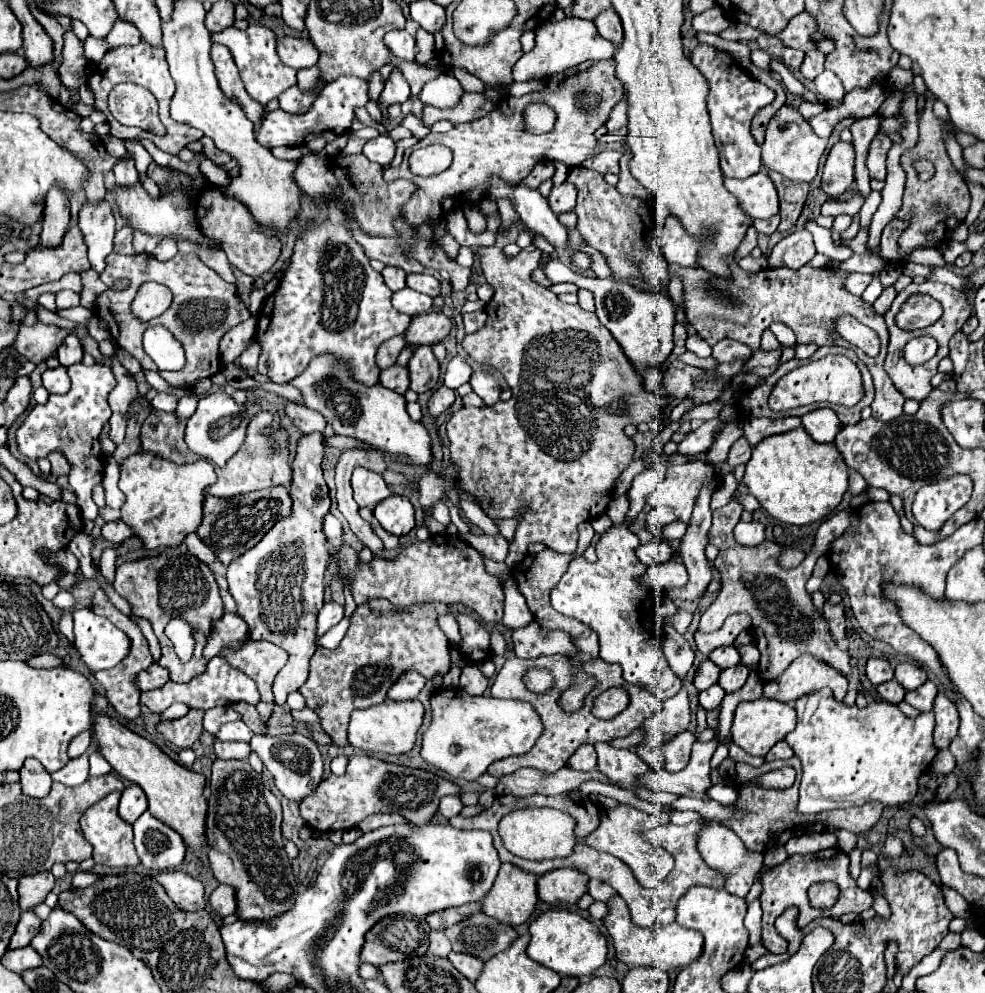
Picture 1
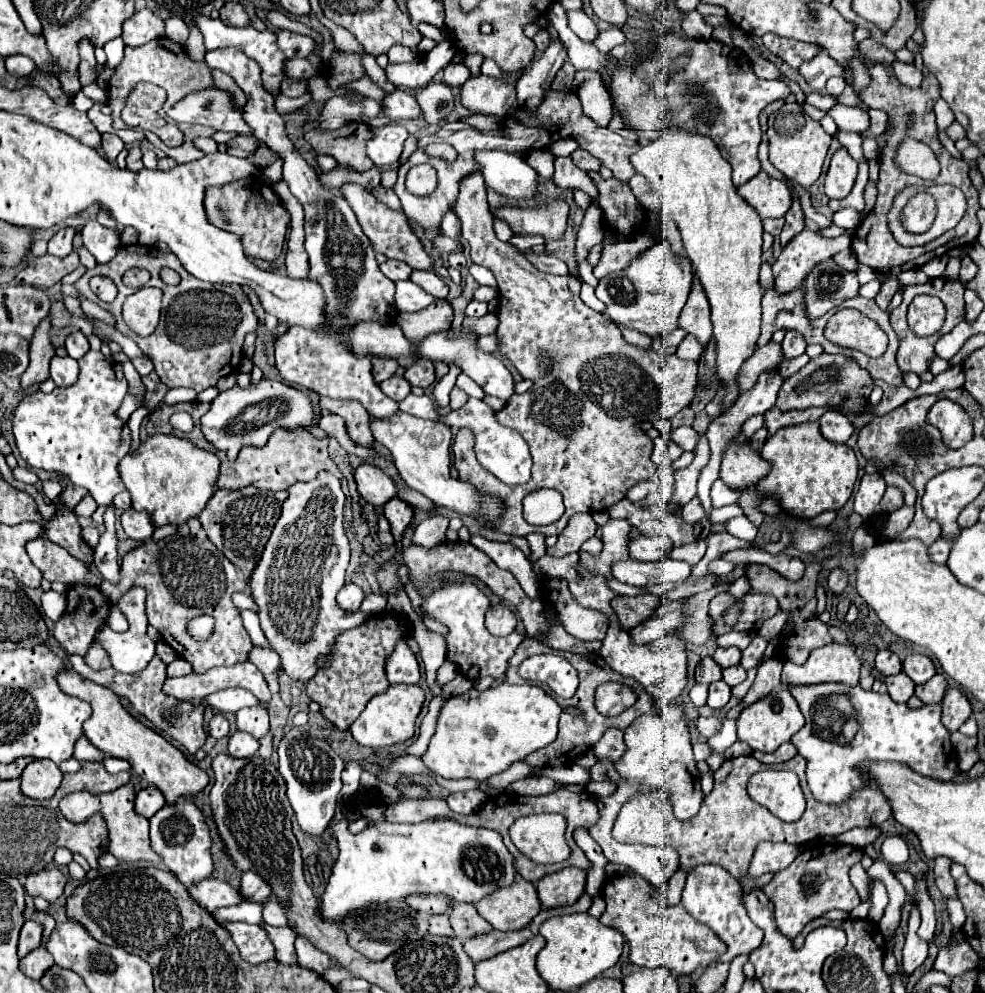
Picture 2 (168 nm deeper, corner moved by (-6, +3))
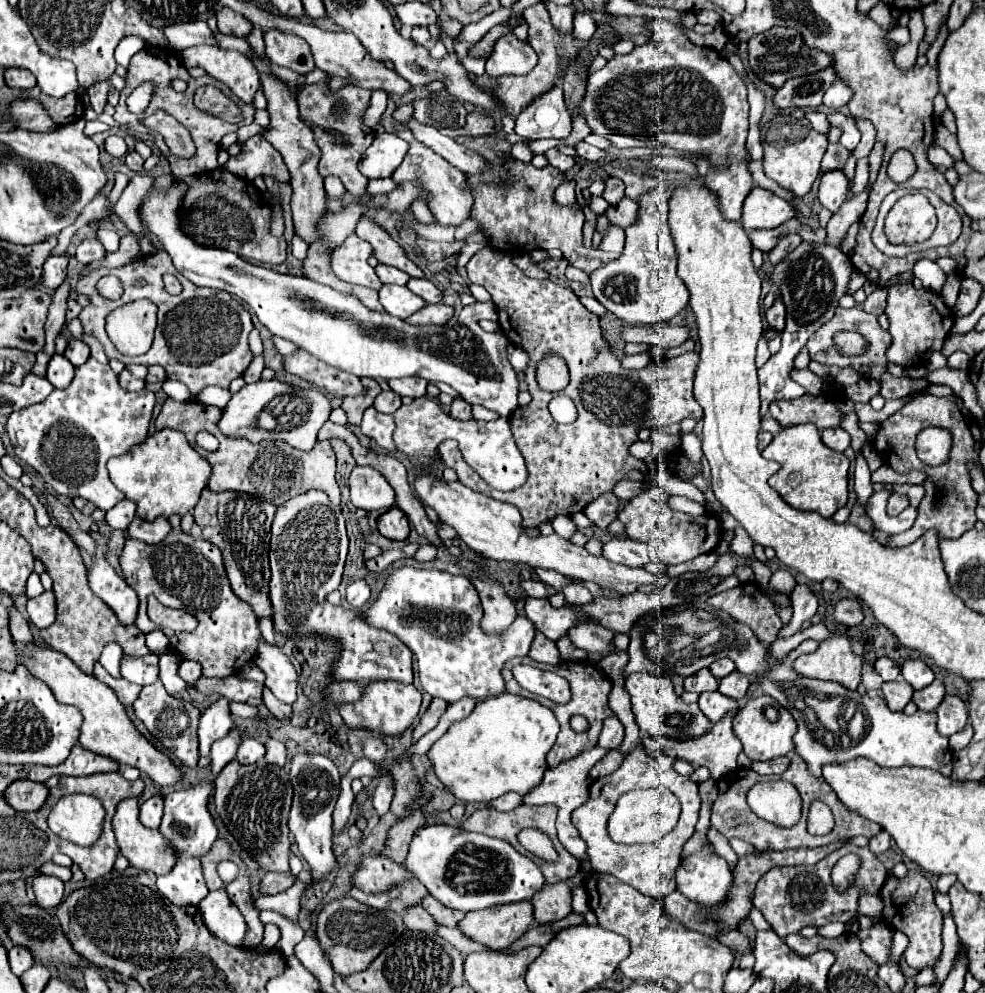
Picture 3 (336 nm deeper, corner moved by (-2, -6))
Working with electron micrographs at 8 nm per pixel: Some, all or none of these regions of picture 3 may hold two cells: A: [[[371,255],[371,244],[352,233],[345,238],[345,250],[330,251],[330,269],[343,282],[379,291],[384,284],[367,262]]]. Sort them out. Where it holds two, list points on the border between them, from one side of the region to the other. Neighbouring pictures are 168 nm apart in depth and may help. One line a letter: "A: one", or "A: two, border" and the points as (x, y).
A: one

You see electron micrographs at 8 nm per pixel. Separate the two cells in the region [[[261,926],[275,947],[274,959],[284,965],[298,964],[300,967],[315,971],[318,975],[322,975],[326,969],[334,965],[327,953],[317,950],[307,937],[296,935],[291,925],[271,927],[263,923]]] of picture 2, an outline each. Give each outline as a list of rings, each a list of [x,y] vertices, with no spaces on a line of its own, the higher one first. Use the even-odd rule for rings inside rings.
[[[261,924],[263,930],[267,932],[269,940],[275,947],[275,957],[277,961],[284,965],[296,965],[297,954],[295,954],[294,941],[296,934],[291,925],[284,927],[271,927],[268,924]]]
[[[296,935],[294,946],[295,954],[297,954],[297,964],[300,967],[322,975],[326,969],[334,965],[332,958],[328,957],[327,953],[317,950],[307,937]]]

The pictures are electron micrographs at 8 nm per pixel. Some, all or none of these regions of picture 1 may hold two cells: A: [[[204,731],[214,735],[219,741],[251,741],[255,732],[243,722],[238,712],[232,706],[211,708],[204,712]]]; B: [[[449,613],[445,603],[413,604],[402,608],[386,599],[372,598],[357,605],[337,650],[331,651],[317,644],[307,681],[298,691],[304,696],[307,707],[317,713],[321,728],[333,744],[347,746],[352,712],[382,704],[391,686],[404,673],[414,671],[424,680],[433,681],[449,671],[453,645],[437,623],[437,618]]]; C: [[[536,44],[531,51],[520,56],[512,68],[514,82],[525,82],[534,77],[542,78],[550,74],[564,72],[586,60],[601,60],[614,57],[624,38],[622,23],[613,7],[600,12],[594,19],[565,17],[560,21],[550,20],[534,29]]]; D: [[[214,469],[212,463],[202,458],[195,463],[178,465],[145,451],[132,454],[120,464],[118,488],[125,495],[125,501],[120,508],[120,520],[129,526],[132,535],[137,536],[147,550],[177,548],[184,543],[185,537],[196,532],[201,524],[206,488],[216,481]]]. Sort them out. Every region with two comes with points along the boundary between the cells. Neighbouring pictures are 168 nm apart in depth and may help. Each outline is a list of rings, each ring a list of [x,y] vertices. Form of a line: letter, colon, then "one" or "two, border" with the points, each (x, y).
A: two, border (240, 719), (225, 722), (215, 735)
B: one
C: two, border (594, 19), (593, 23), (597, 31), (608, 39), (616, 50)
D: one

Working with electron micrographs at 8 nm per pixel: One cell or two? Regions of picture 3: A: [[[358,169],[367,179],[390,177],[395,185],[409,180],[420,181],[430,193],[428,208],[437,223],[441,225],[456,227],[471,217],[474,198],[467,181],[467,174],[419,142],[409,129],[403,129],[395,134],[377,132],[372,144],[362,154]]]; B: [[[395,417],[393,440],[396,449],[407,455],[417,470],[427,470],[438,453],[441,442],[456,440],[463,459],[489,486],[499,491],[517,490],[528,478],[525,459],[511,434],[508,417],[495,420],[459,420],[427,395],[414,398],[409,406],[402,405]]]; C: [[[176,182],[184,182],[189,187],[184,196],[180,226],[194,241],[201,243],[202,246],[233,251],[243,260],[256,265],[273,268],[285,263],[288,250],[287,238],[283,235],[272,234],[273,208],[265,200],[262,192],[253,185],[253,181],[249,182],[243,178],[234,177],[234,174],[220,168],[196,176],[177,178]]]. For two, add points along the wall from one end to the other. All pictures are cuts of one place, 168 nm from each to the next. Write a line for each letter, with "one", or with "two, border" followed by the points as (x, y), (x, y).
A: two, border (398, 133), (406, 142), (407, 151), (390, 177)
B: one
C: one

